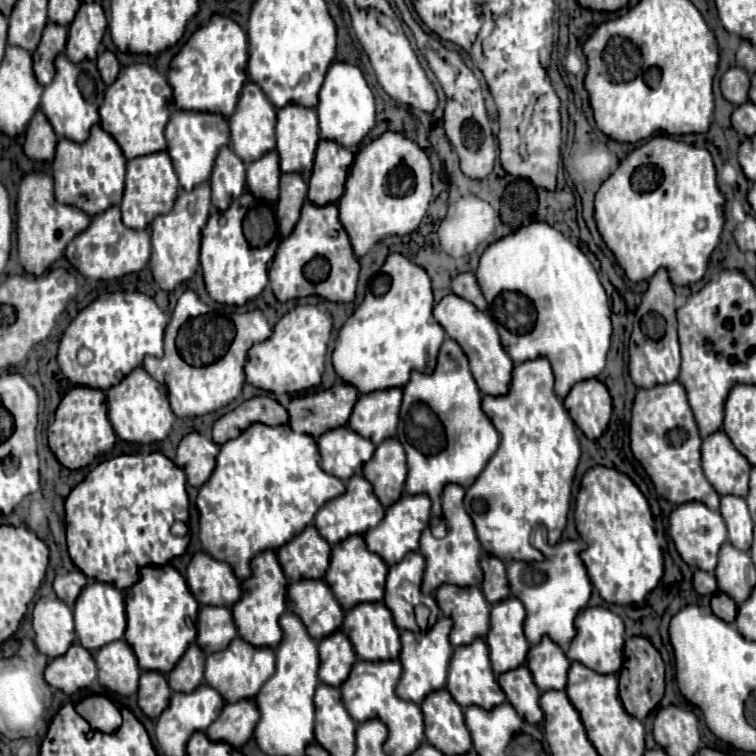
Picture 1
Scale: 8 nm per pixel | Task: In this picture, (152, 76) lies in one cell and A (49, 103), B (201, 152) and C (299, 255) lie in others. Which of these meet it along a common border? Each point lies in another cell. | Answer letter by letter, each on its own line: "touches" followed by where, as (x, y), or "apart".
A: touches (100, 104)
B: touches (165, 129)
C: apart

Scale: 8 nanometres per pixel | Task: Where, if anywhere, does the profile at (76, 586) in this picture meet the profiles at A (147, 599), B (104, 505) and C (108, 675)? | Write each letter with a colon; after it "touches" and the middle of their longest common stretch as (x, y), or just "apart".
A: apart
B: touches (83, 573)
C: apart

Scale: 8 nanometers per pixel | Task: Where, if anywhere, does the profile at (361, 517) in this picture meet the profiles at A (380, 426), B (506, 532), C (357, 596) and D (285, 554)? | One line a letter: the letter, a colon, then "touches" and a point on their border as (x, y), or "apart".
A: apart
B: apart
C: touches (346, 538)
D: touches (321, 535)

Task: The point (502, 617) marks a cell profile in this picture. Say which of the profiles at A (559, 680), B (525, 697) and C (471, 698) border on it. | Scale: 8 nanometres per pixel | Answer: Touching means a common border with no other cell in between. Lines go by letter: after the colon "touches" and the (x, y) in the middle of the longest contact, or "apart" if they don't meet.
A: touches (526, 654)
B: touches (510, 670)
C: touches (489, 658)

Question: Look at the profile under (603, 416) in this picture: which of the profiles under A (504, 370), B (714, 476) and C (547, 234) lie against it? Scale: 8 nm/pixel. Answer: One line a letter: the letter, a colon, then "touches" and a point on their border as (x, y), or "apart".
A: apart
B: apart
C: touches (578, 382)

